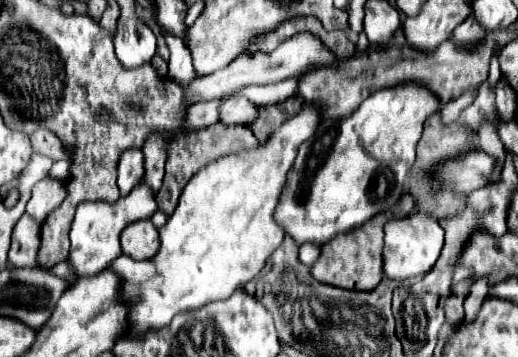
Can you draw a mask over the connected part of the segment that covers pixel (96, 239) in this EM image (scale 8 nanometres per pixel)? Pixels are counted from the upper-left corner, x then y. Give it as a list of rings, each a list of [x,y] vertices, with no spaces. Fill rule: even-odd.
[[[140,183],[134,187],[132,193],[142,195],[144,203],[140,207],[140,203],[136,201],[126,201],[124,197],[120,197],[116,203],[102,203],[102,201],[92,201],[92,203],[82,203],[76,209],[76,217],[70,229],[70,241],[72,241],[72,249],[70,249],[70,263],[76,267],[78,277],[82,275],[98,275],[102,273],[106,267],[110,267],[110,263],[120,257],[120,233],[126,225],[134,223],[134,221],[142,221],[142,219],[150,219],[152,213],[158,211],[154,197],[154,191],[148,189],[146,183]]]

